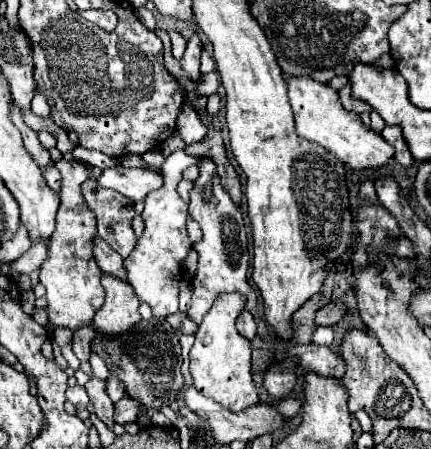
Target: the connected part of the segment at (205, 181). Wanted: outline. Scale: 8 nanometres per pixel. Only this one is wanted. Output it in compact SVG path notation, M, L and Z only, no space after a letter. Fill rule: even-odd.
M198 159L198 169L200 169L200 177L196 181L198 187L206 187L206 195L210 195L210 181L216 175L216 165L212 159Z

